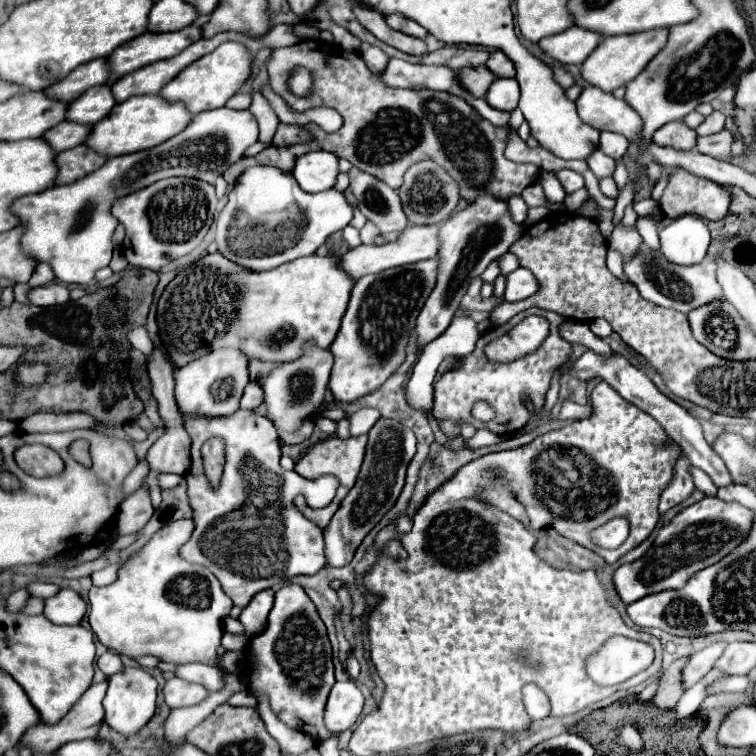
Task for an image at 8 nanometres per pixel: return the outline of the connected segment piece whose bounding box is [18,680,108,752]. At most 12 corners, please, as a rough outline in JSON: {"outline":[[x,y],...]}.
{"outline":[[108,682],[92,684],[54,726],[38,722],[18,748],[56,752],[94,738],[102,724]]}

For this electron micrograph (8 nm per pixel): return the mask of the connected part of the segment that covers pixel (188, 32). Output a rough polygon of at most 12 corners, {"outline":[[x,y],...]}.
{"outline":[[202,26],[142,34],[110,56],[108,84],[172,58],[200,38]]}

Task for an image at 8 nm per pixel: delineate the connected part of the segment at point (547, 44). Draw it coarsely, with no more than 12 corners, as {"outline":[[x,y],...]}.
{"outline":[[572,26],[540,46],[562,64],[582,64],[600,44],[596,32]]}

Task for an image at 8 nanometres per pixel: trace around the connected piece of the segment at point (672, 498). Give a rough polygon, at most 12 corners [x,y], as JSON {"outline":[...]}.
{"outline":[[680,456],[674,478],[664,488],[660,512],[684,502],[694,484],[688,484],[688,458]]}

